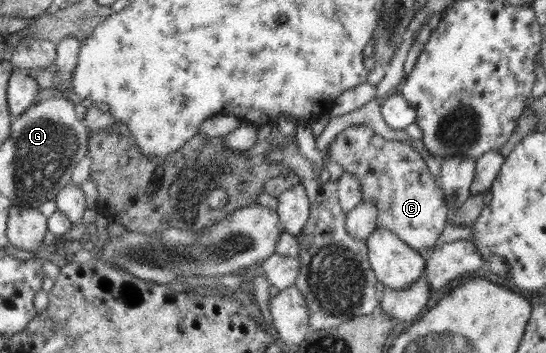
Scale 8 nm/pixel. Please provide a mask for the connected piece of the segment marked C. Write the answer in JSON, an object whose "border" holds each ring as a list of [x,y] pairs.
{"border":[[[363,124],[340,131],[329,146],[329,156],[331,160],[340,164],[344,171],[358,177],[362,201],[372,201],[377,206],[378,228],[390,230],[420,254],[424,254],[430,248],[436,248],[437,240],[446,223],[449,223],[450,212],[442,187],[428,170],[422,155],[414,147],[400,141],[386,140],[371,130],[370,126]]]}

